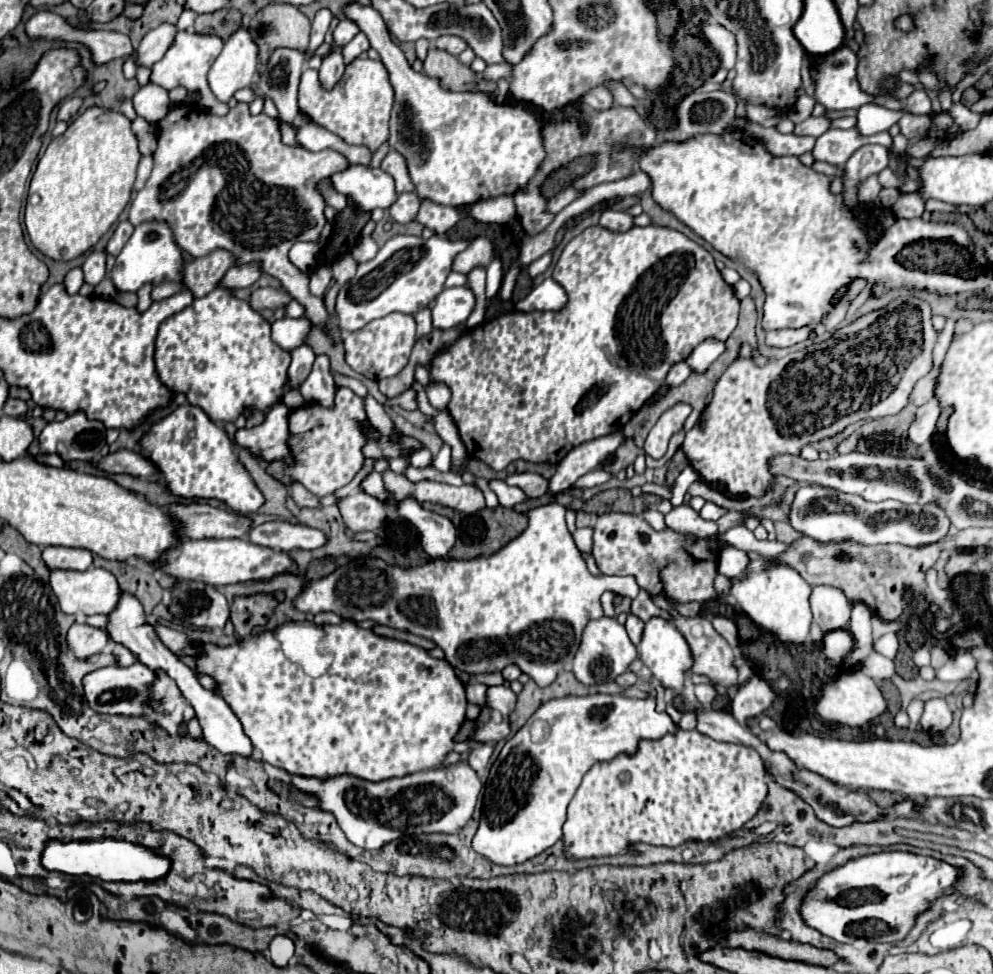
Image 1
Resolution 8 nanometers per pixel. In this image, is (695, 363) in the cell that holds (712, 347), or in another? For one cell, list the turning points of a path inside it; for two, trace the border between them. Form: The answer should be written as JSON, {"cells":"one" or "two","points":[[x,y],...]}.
{"cells":"one","points":[[703,355]]}

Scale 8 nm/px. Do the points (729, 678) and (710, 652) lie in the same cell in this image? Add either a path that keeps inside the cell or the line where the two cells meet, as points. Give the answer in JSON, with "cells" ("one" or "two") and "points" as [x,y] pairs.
{"cells":"one","points":[[719,663]]}

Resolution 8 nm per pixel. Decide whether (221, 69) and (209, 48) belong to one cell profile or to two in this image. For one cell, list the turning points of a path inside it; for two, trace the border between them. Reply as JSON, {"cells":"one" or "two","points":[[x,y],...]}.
{"cells":"two","points":[[225,41],[225,46],[212,64],[207,79],[215,97],[220,102],[227,103]]}

